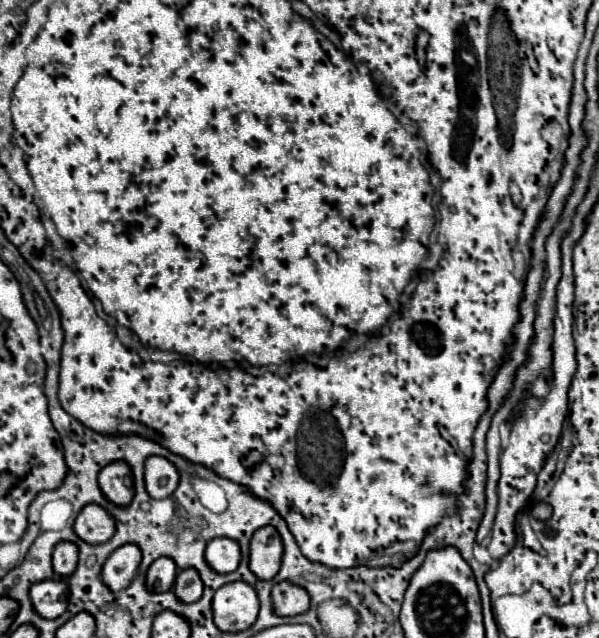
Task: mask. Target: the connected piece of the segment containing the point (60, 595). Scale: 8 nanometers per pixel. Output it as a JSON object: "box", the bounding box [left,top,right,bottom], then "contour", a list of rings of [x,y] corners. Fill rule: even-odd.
{"box":[30,578,68,620],"contour":[[[58,578],[44,580],[30,588],[30,596],[32,596],[32,608],[36,608],[36,614],[40,614],[46,620],[54,620],[66,610],[68,586]]]}

